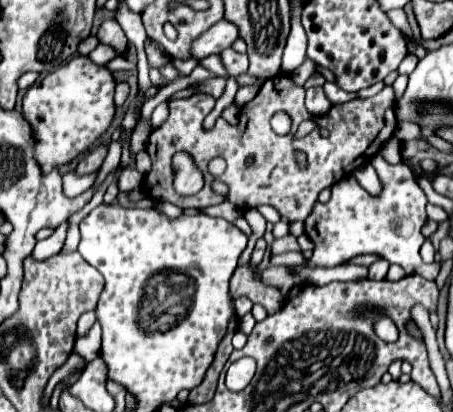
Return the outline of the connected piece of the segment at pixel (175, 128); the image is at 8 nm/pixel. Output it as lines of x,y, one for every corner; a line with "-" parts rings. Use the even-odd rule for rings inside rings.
275,76
267,80
257,96
241,108
241,118
237,126
229,126
223,118
217,118
211,130
203,128
203,118
213,110
215,98
209,94
195,94
191,98
171,100
169,102
169,116
167,120
153,128
147,152
151,156
153,168
145,176
141,188
149,198
161,198
177,204
179,208
205,208
213,204
221,204
225,198
211,190
213,176
207,170
209,160
215,156
223,156
227,160
227,170
219,176
221,182
229,186
227,200
241,210
255,208
259,204
269,204
278,210
281,217
286,219
306,219
310,214
319,192
331,188
343,176
353,174
361,166
369,164
369,160
381,150
385,140
391,138
395,132
395,94
391,86
385,86
377,96
367,100
351,100
345,104
335,104
327,116
317,116
317,128
311,130
307,136
293,140
299,124
309,120
309,112
305,110
305,90
297,88
289,76
-
275,112
287,112
291,116
291,130
285,136
275,134
271,128
271,116
-
325,130
329,136
321,136
-
187,152
193,156
197,168
201,168
205,176
205,186
201,192
193,196
181,196
173,188
173,154
-
297,152
307,156
307,164
297,164
-
253,158
251,166
247,160

